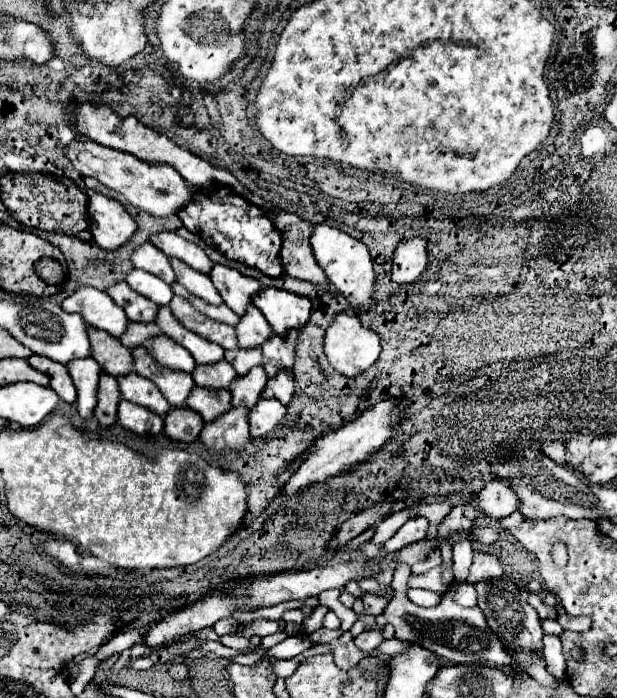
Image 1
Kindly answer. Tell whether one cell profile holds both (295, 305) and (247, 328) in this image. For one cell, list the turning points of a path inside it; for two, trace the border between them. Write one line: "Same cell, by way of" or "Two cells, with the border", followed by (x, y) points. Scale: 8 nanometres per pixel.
Two cells, with the border (251, 304), (258, 307), (263, 316), (266, 317), (273, 329), (273, 334)

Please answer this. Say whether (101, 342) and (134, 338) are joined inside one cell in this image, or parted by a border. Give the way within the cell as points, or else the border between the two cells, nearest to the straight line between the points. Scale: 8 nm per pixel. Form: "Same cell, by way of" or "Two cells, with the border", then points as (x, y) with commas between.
Two cells, with the border (120, 340), (126, 347), (128, 347), (128, 349), (132, 350)

